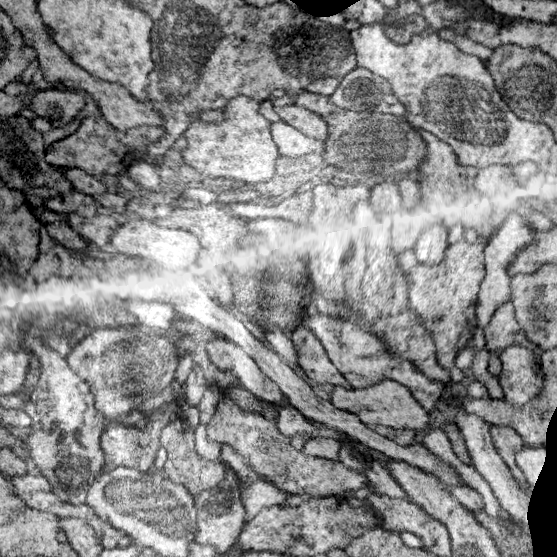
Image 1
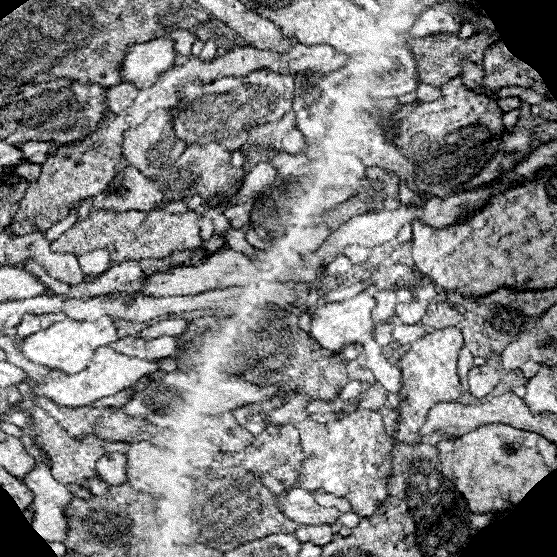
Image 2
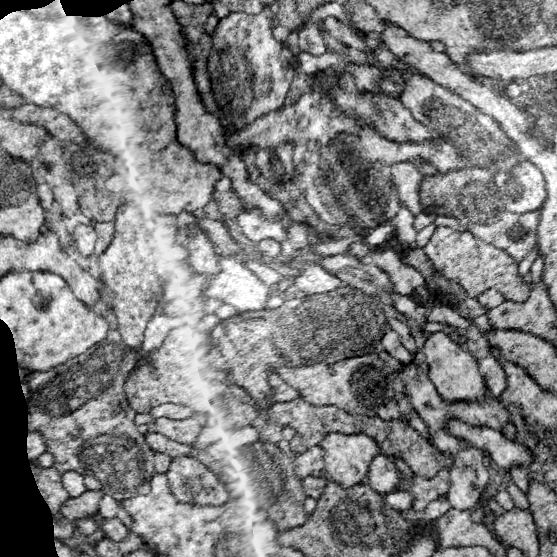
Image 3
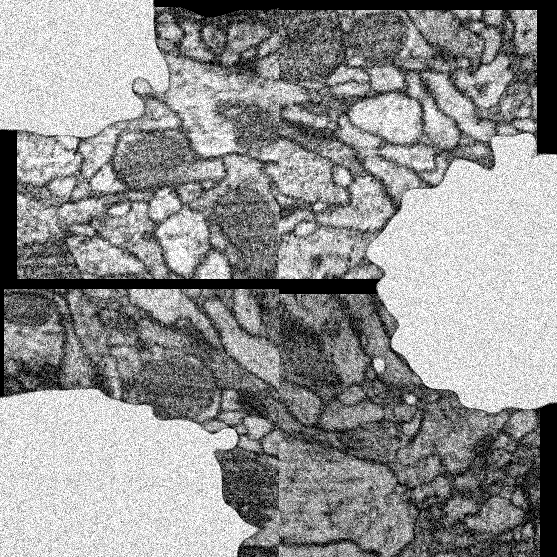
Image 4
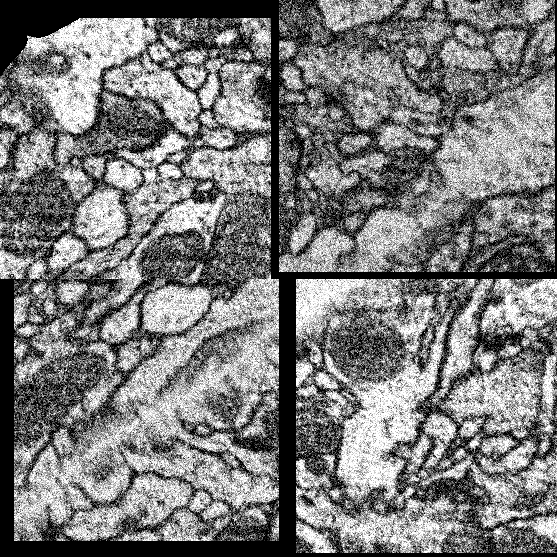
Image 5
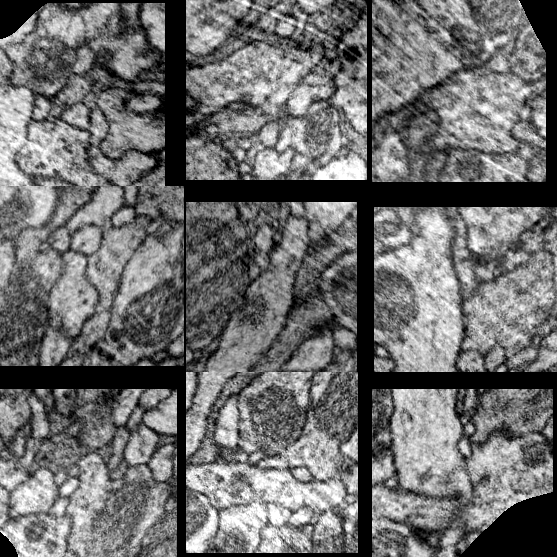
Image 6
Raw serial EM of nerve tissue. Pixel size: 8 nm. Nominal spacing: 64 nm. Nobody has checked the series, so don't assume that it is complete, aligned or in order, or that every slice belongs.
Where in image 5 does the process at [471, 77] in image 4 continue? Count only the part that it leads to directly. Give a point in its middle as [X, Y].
[70, 291]

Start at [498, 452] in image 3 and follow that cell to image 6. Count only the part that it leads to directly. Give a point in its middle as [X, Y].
[126, 401]

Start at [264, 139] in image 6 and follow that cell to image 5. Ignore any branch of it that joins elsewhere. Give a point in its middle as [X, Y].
[352, 144]

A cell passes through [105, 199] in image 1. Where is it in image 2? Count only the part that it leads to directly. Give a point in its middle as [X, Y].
[381, 335]

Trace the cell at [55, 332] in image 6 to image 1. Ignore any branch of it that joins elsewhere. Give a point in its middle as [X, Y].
[432, 248]

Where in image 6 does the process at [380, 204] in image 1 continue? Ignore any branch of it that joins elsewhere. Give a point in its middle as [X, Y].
[86, 240]

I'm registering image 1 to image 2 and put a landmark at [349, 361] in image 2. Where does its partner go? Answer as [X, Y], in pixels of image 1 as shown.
[178, 211]

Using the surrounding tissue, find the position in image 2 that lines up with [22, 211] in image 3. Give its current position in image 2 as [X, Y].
[547, 393]

